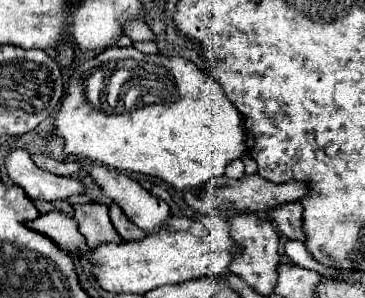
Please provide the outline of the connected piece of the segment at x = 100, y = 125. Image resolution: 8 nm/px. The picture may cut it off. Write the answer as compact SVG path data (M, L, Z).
M107 48L79 64L67 82L67 92L53 122L55 136L63 140L63 154L97 162L119 172L155 176L175 190L205 184L221 174L231 160L245 152L245 128L237 108L223 96L219 82L183 58L143 54L135 48Z

